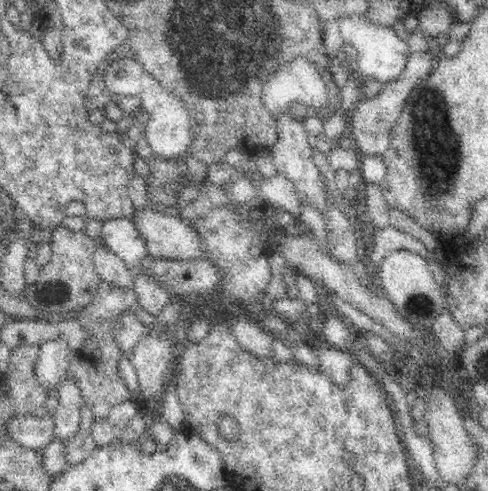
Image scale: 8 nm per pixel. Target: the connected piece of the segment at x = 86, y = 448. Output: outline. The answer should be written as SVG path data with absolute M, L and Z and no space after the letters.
M84 406L81 410L81 429L76 437L72 437L70 441L66 441L68 462L76 465L82 463L84 459L88 459L95 450L99 449L98 444L92 437L93 429L90 427L92 422L91 410L88 406Z

